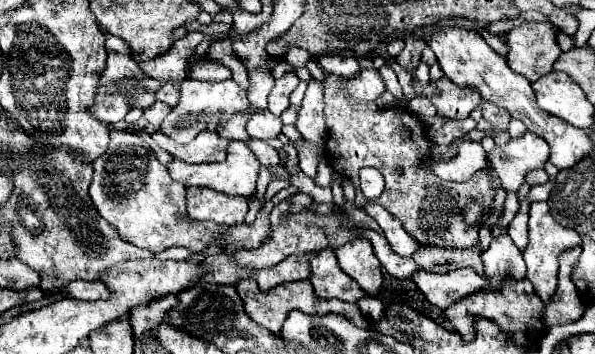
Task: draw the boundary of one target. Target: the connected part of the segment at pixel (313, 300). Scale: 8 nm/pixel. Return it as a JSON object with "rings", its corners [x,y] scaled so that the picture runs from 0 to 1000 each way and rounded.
{"rings":[[[403,791],[397,802],[397,825],[410,847],[413,887],[427,910],[440,915],[444,927],[450,927],[464,949],[474,938],[474,915],[484,898],[487,876],[504,876],[504,881],[521,887],[521,893],[528,893],[528,887],[571,887],[571,893],[585,898],[592,915],[598,915],[602,927],[625,927],[625,910],[615,904],[615,893],[605,881],[605,870],[598,859],[592,859],[592,853],[588,859],[585,853],[568,853],[568,847],[555,847],[555,853],[541,847],[541,842],[534,842],[528,831],[528,819],[524,819],[518,791],[514,797],[484,797],[484,802],[474,802],[474,808],[464,808],[464,814],[450,819],[450,825],[437,825],[427,791]]]}

